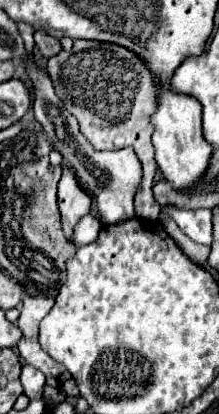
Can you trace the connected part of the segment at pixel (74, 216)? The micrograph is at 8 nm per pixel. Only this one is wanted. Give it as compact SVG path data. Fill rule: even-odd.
M64 167L62 179L58 183L58 209L62 215L62 229L66 237L72 235L74 225L80 221L80 217L90 213L90 203L90 195L80 189L72 169Z

